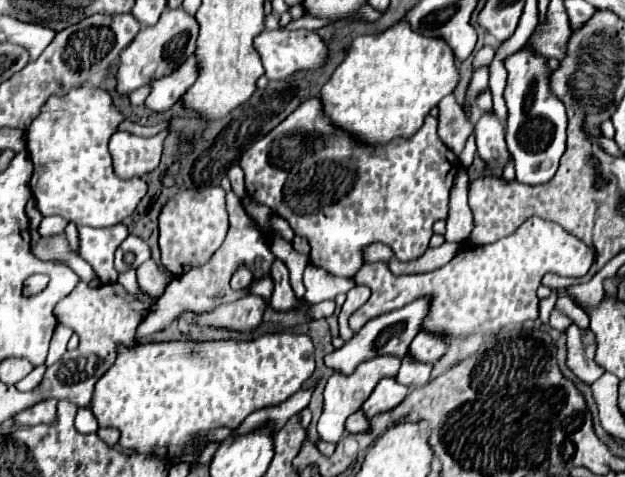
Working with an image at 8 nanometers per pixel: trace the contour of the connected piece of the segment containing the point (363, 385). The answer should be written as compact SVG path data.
M376 357L372 361L364 361L358 365L358 369L352 375L340 375L334 373L324 389L324 409L318 421L318 435L322 441L340 441L340 437L344 435L344 421L348 415L352 415L354 411L358 411L362 407L362 403L370 397L370 393L374 391L374 387L378 385L380 379L384 377L394 377L400 369L400 359L398 357Z

